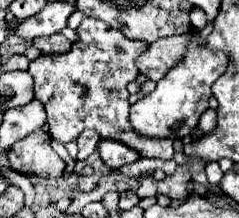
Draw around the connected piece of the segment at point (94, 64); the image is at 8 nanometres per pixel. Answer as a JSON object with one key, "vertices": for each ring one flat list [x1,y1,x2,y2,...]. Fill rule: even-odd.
{"vertices":[[84,18,76,32,80,34,80,40,72,44,68,54,60,54,56,58,42,55,42,58,30,62,28,68,34,78,34,96,48,112,50,136,66,144,76,140,84,128,94,128,102,138,118,140,136,150,140,158,172,160,174,150,170,138,140,138,132,134,132,128,128,126,130,102,126,84,140,74,138,68,134,68,134,58,138,58,140,50,148,44,132,42,124,38,120,30,112,30,106,22,96,18]]}

